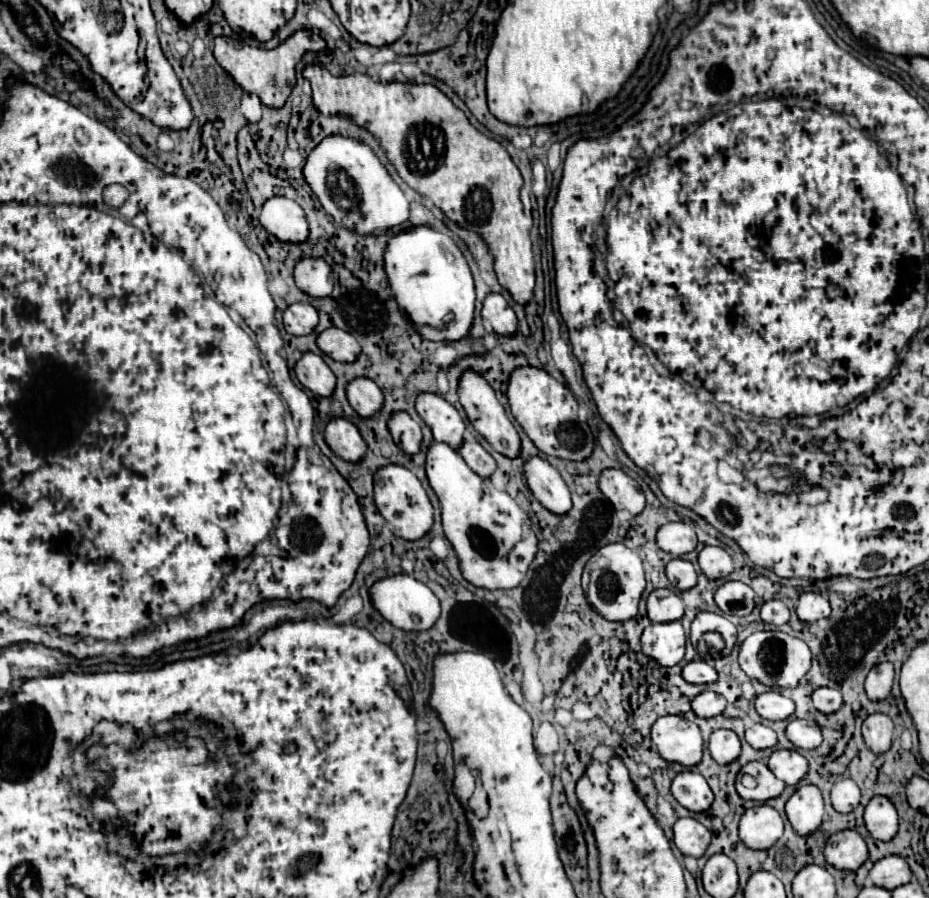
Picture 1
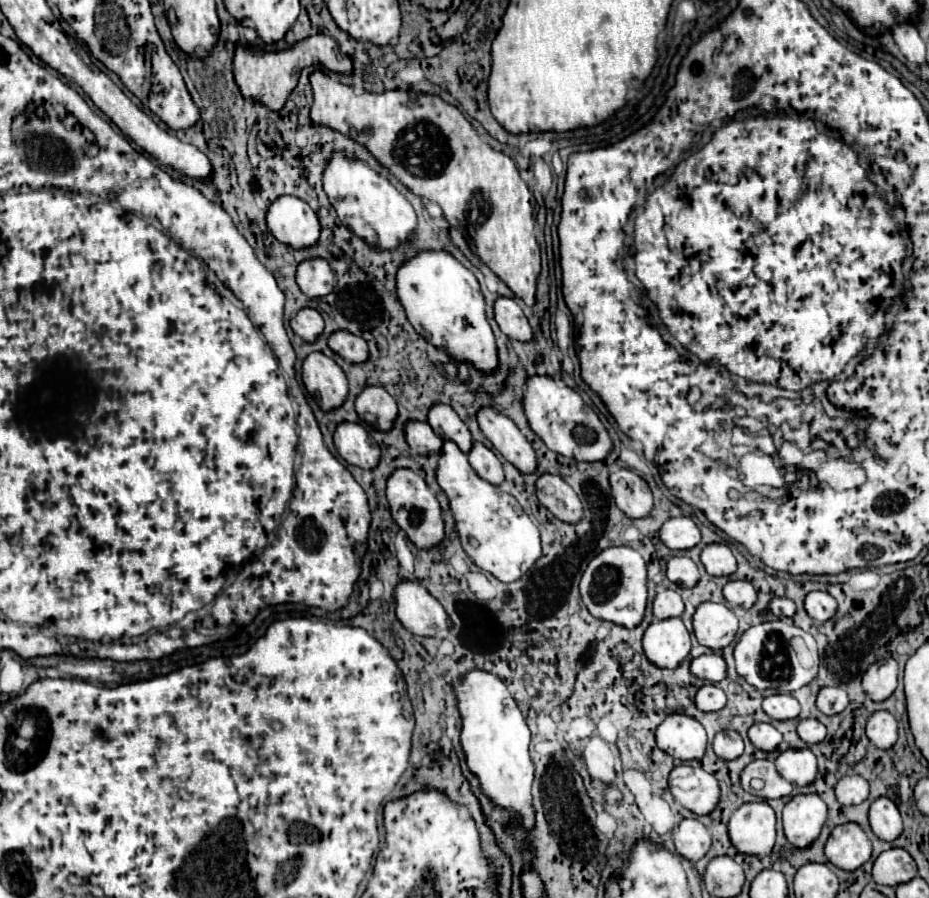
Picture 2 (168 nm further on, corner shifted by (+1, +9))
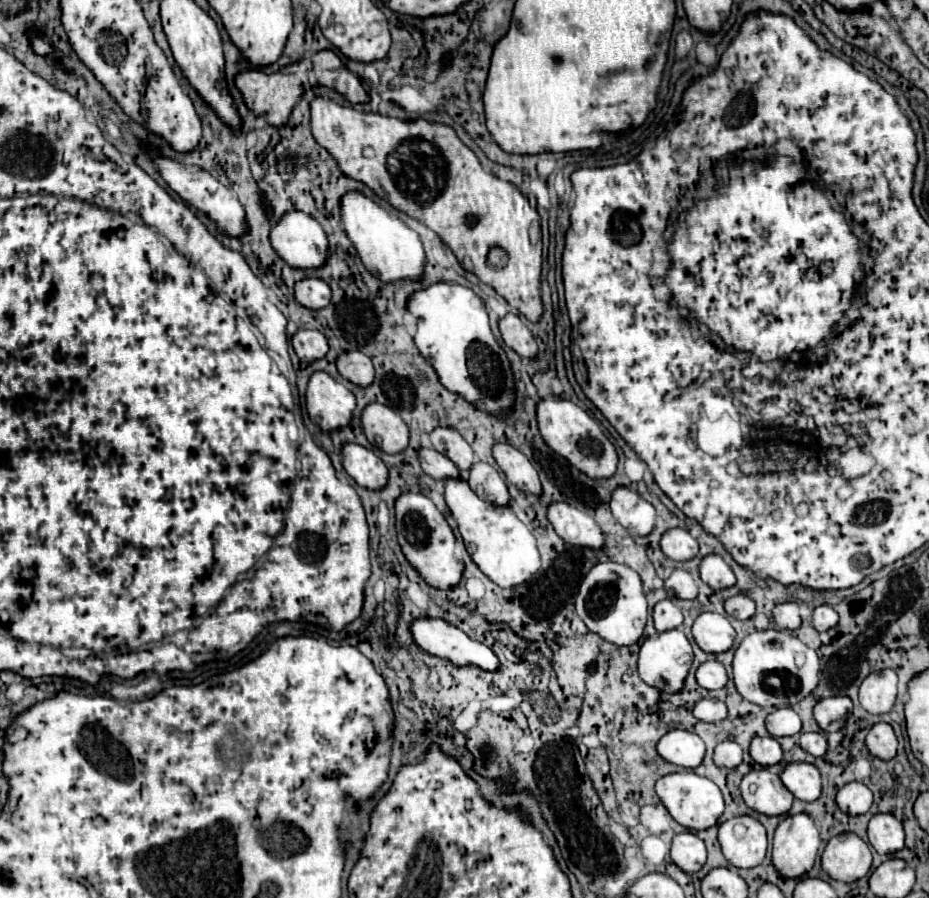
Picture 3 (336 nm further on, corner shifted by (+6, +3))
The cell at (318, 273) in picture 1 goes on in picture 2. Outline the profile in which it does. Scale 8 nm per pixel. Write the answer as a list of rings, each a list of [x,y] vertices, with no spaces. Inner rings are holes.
[[[309,259],[297,267],[297,285],[307,297],[325,297],[333,291],[335,275],[325,259]]]

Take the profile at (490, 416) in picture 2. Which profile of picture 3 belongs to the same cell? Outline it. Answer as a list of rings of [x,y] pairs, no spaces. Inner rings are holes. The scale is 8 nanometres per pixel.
[[[496,443],[492,449],[492,455],[494,455],[498,467],[504,471],[506,479],[510,483],[514,483],[520,491],[524,491],[526,495],[530,495],[530,493],[538,495],[542,491],[538,473],[522,451],[512,447],[510,443]]]

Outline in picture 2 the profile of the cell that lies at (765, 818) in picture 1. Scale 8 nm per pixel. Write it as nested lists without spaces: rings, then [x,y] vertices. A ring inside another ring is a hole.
[[[763,803],[741,805],[727,825],[733,847],[743,855],[769,855],[775,845],[775,813]]]

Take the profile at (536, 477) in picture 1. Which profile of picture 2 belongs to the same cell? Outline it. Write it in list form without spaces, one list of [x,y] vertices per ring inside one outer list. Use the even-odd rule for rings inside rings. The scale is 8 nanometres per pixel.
[[[541,475],[537,481],[537,497],[559,521],[579,523],[583,519],[583,507],[577,493],[559,475]]]

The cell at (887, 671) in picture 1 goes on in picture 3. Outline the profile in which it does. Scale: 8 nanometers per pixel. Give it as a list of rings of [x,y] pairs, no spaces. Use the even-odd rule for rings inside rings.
[[[892,669],[870,673],[860,685],[860,705],[872,715],[890,711],[896,701],[896,683],[898,677]]]

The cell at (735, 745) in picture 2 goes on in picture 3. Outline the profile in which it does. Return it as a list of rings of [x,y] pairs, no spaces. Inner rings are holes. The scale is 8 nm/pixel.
[[[722,741],[714,749],[714,763],[718,767],[738,767],[742,763],[742,749],[734,741]]]

